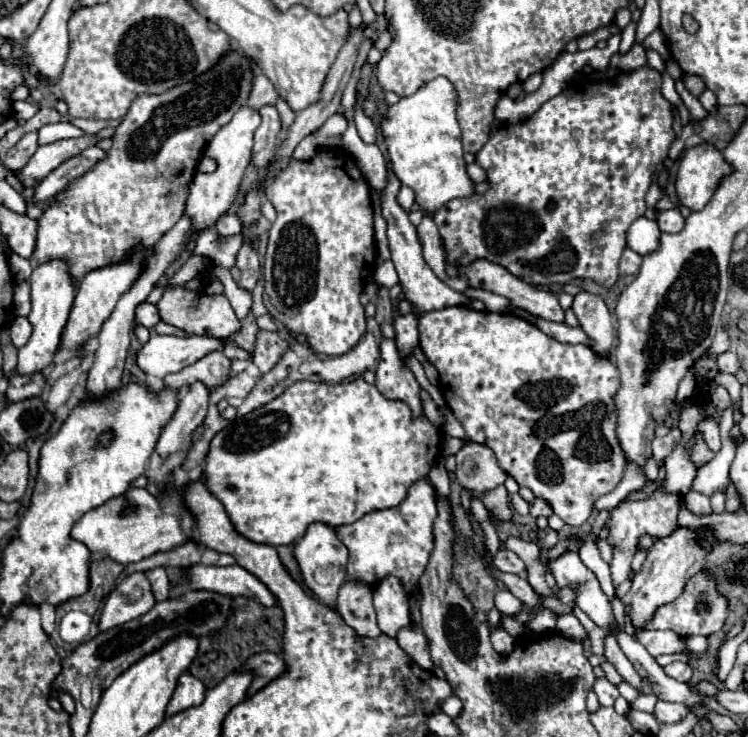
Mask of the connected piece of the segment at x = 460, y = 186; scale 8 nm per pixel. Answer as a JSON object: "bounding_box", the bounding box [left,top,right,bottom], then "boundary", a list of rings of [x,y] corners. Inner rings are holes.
{"bounding_box":[382,77,476,217],"boundary":[[[436,77],[414,95],[390,105],[382,119],[382,133],[386,137],[388,157],[394,163],[394,173],[402,185],[408,185],[416,193],[416,203],[430,217],[450,199],[472,197],[476,193],[474,181],[466,171],[456,109],[458,95],[454,85],[444,77]]]}

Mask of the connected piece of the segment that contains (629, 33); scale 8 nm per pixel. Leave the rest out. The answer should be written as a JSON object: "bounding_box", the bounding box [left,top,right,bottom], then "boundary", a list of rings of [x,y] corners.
{"bounding_box":[620,21,636,53],"boundary":[[[630,21],[628,27],[622,31],[622,43],[620,43],[620,53],[626,53],[632,43],[634,43],[634,33],[636,33],[636,21]]]}

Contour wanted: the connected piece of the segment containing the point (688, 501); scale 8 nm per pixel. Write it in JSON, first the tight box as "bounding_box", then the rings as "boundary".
{"bounding_box":[684,490,712,515],"boundary":[[[691,490],[684,496],[684,505],[696,515],[708,515],[712,511],[710,509],[710,497],[706,497],[697,491]]]}

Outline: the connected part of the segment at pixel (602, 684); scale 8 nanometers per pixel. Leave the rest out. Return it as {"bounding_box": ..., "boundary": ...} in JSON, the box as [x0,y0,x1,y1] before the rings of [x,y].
{"bounding_box":[594,679,618,707],"boundary":[[[598,679],[596,685],[594,685],[594,693],[598,695],[598,701],[600,701],[600,705],[604,705],[604,707],[614,705],[614,701],[616,701],[616,697],[618,697],[616,685],[612,685],[608,679]]]}

